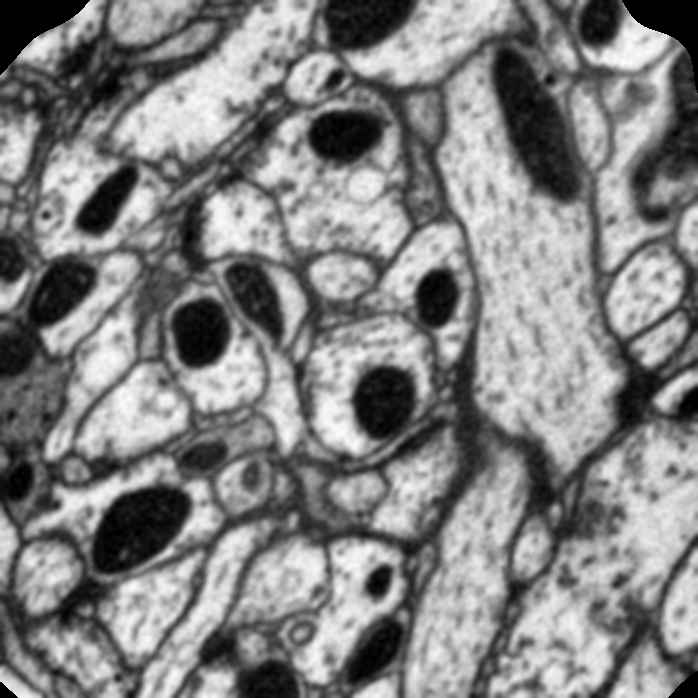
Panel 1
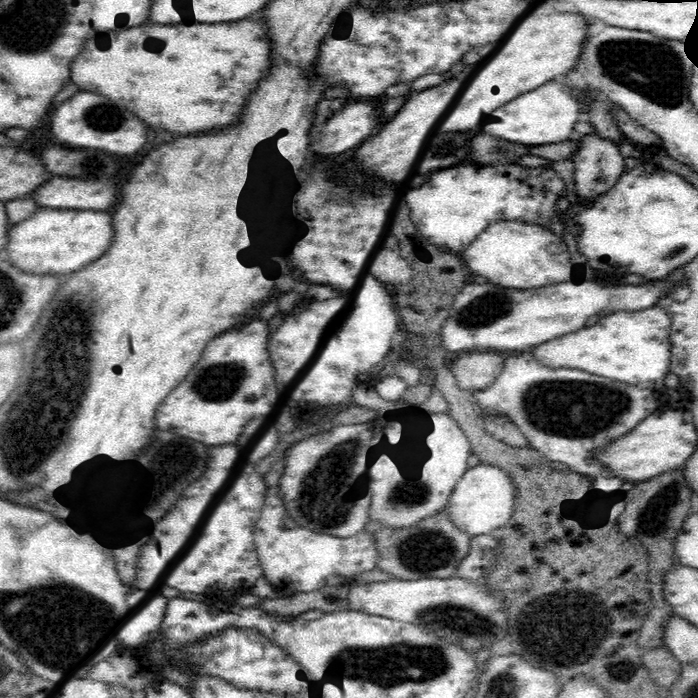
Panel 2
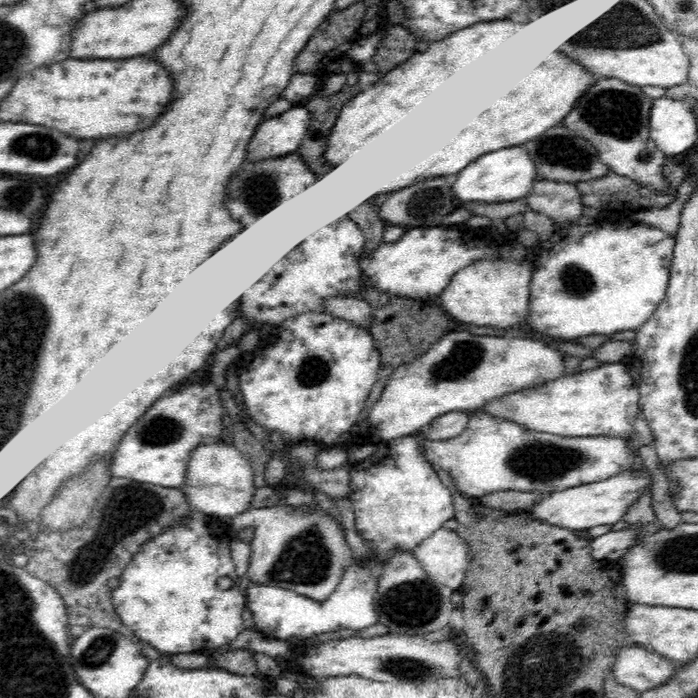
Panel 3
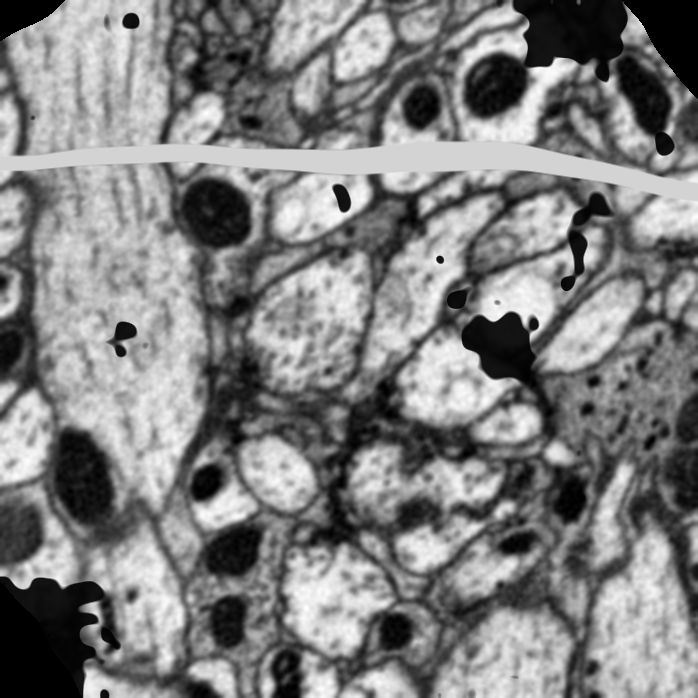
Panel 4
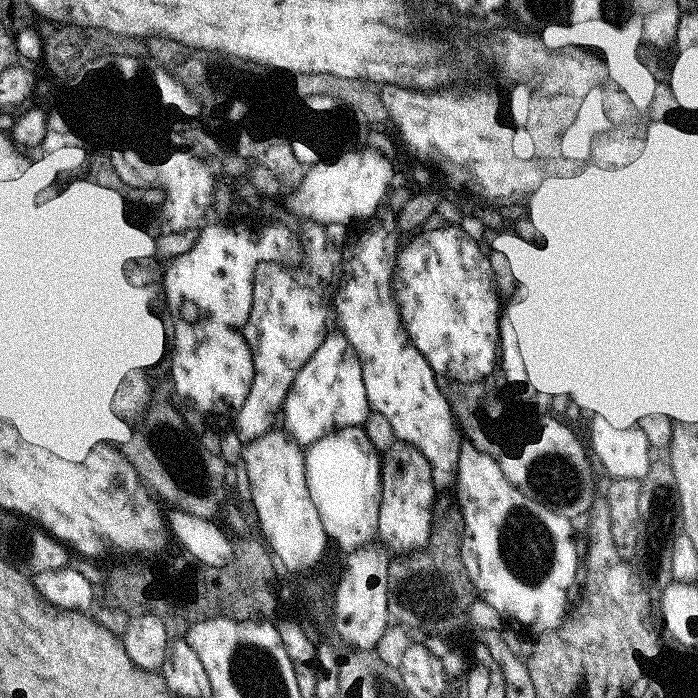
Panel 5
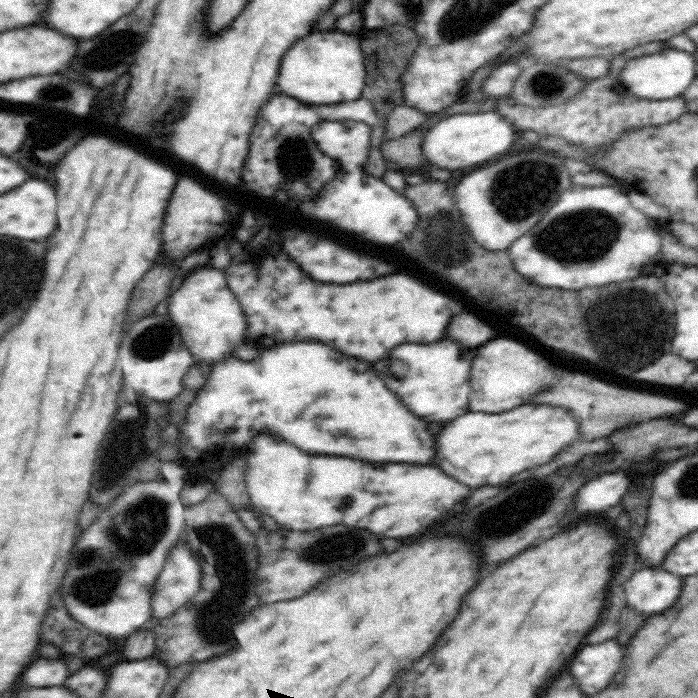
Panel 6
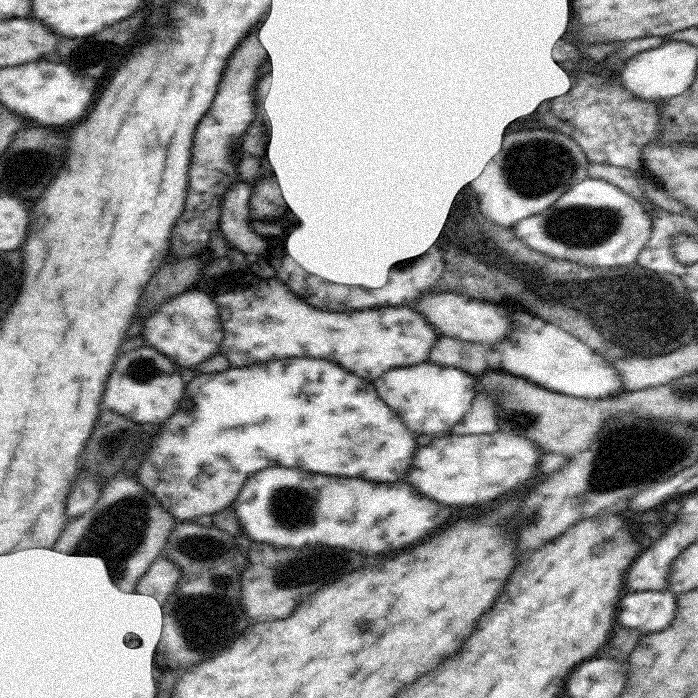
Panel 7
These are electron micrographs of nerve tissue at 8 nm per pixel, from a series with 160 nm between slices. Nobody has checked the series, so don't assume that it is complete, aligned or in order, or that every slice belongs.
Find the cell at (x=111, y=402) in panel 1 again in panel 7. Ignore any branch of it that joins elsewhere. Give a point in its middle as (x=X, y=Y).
(x=306, y=414)

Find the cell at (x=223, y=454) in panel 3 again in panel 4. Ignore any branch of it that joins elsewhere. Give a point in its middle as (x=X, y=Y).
(x=281, y=475)

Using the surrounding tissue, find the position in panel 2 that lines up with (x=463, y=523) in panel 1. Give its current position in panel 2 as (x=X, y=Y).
(x=372, y=201)

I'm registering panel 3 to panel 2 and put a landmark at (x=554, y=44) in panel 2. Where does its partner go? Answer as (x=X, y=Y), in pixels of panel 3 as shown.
(x=529, y=99)

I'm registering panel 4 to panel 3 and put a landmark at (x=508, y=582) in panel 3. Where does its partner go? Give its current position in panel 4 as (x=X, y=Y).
(x=600, y=414)

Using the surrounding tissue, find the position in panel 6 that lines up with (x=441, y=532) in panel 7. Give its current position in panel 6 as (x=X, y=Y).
(x=441, y=511)

